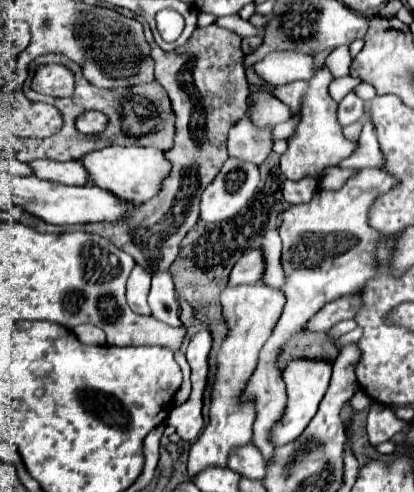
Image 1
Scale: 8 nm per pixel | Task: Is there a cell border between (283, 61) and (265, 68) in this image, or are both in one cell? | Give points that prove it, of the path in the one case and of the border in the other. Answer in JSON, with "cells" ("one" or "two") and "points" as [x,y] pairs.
{"cells":"one","points":[[274,68]]}

